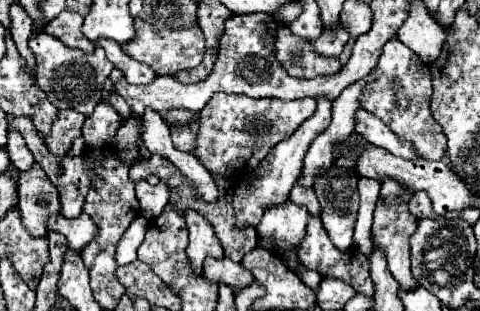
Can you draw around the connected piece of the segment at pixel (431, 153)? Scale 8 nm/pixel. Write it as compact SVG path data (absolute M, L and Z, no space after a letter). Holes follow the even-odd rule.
M391 39L383 47L377 69L379 77L375 77L375 85L371 85L367 93L363 93L361 107L383 119L389 125L389 129L397 137L401 137L401 141L409 141L419 153L419 157L427 161L441 161L447 151L447 137L443 137L443 131L429 113L433 93L429 67L419 59L417 53L413 53L399 39ZM393 79L397 81L397 85L391 85Z

